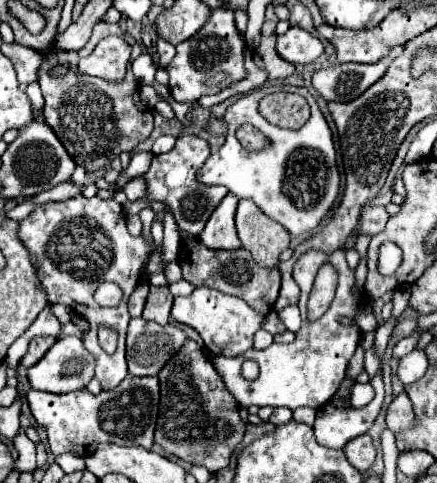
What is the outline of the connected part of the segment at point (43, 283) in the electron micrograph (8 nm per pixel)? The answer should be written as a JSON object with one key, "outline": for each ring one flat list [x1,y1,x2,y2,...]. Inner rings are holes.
{"outline":[[83,195,71,197,67,201,55,201,51,205,39,205,39,209,33,209,23,221,19,221,19,239,27,247,27,251,33,257,35,263,35,273,39,287,45,291,49,303,63,303,71,307,77,315,85,317,91,323,91,333,85,335,85,347,95,355,95,377,101,383,103,391,115,389,125,377,127,377,127,363,125,363,125,331,129,323,129,313,127,313,127,299,133,293,137,281,139,281,139,269,143,265,143,259,147,253,151,253,151,247,145,245,143,237,131,237,127,227,125,227,125,215,123,207,115,199,85,199],[111,281,117,283,123,289,123,299,117,307,101,307,95,303,93,293,99,287,99,283],[99,327,107,327,119,333,119,343,113,355,107,355,101,345,99,345]]}

